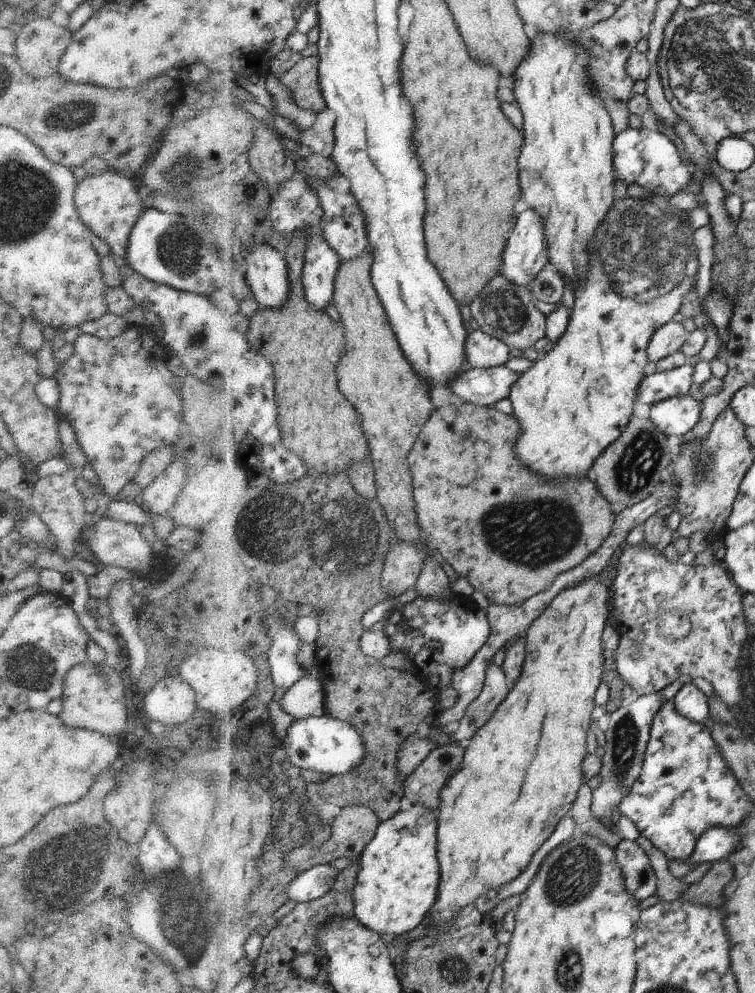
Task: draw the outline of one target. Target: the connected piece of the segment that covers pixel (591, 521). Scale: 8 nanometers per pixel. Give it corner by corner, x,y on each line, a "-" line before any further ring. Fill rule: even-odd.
460,398
460,402
440,408
435,412
432,418
430,418
430,423
426,424
426,427
422,430
414,450
408,456
412,478
414,478
414,500
418,500
418,524
421,530
421,537
434,546
440,559
446,560
459,575
468,578
470,586
484,594
490,605
520,606
520,604
525,603
532,596
546,591
553,585
554,580
559,575
578,567
578,564
582,564
588,556
597,552
598,548
601,548
602,544
609,539
610,532
613,531
614,514
610,510
608,500
599,492
592,477
574,478
574,476
570,476
570,480
568,480
565,476
546,478
546,476
542,476
538,472
532,474
518,458
517,440
520,435
521,425
513,414
504,414
504,412
500,412
495,407
479,406
-
504,476
508,480
512,480
514,484
518,484
516,486
516,498
510,502
508,508
504,504

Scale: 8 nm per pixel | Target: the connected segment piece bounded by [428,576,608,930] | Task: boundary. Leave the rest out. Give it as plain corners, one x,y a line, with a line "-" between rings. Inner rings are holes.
596,576
594,578
588,578
572,588
566,588
566,590
560,590
546,610
528,626
527,631
522,636
526,640
526,660
524,660
524,666
522,666
522,676
518,680
518,684
510,690
508,698
496,708
494,715
486,726
480,728
476,732
475,736
469,741
470,745
467,747
466,757
462,762
462,770
458,770
455,776
452,776
444,790
442,790
442,804
438,811
439,816
439,859
442,868
442,883
440,884
440,892
438,892
438,902
434,904
432,910
428,914
428,924
430,928
438,928
438,930
448,930
448,928
454,928
456,920
458,920
458,914
468,908
470,905
474,905
474,902
482,896
485,896
491,889
497,890
501,885
505,885
515,880
530,864
534,853
548,838
550,834
554,832
556,824
566,816
566,812
570,810
576,794
578,794
578,788
582,787
582,784
586,782
584,772
582,772
582,760
586,756
586,732
590,728
590,714
592,714
592,708
594,708
594,692
600,684
600,678
602,678
602,672
604,672
604,658
602,658
602,644
600,644
600,636
602,636
602,630
606,628
606,620
608,620
608,588
600,582
596,582

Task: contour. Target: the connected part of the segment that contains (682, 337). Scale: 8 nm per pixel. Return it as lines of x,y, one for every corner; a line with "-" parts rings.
672,320
653,336
648,348
649,362
659,362
662,358
681,351
688,336
683,324

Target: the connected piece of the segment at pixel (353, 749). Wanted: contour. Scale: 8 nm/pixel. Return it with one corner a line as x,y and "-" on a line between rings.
328,713
324,716
310,716
310,718
294,720
294,724
290,726
288,738
283,742
291,764
329,776
352,772
366,760
366,752
368,752
362,734
350,722
336,720

